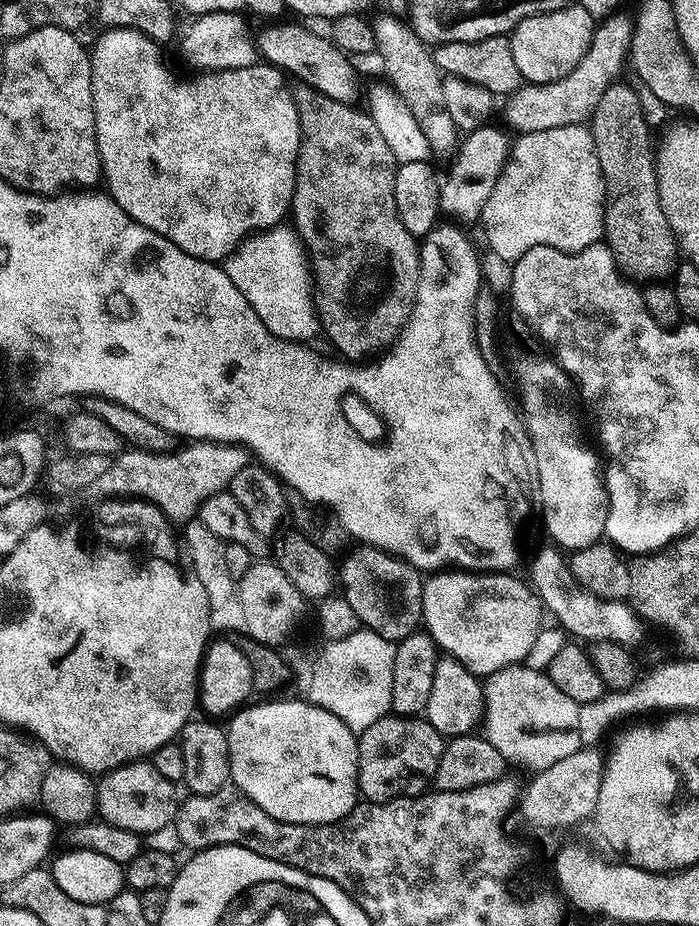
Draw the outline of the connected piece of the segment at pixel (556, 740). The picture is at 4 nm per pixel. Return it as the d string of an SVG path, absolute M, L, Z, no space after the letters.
M523 663L512 664L509 668L498 670L490 674L483 681L484 705L486 707L486 738L502 754L502 758L509 765L521 764L529 768L529 773L541 772L543 768L554 766L554 762L562 762L562 758L570 758L572 754L582 747L578 734L578 710L580 705L562 694L558 686L544 672L538 672Z

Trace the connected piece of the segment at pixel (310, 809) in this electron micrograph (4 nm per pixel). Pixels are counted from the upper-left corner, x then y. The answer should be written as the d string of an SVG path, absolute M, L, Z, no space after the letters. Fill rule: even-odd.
M280 698L269 699L272 700L269 704L253 703L241 707L227 721L231 783L243 790L258 806L262 806L270 818L278 818L282 822L333 824L350 815L360 796L357 733L352 732L340 718L309 703L307 699L276 699Z

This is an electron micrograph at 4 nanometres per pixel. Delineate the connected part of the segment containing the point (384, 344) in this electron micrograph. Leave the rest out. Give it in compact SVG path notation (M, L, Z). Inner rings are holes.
M322 94L322 98L316 98L316 102L312 106L312 112L306 110L306 120L300 120L300 126L306 126L306 134L308 134L308 136L300 136L300 140L308 140L308 142L300 142L290 220L293 220L291 223L294 225L294 231L300 237L300 243L306 249L314 285L316 316L320 320L323 335L326 334L332 339L333 346L345 356L341 356L345 361L364 362L369 358L375 357L372 356L375 352L380 354L385 350L391 349L396 341L400 339L405 328L408 327L408 320L412 317L416 295L418 294L420 244L417 237L412 236L410 230L406 230L406 226L402 226L402 218L398 218L398 206L394 198L394 178L396 177L398 163L394 158L394 154L390 152L389 146L386 146L386 141L382 138L381 131L375 126L374 118L367 111L362 110L362 112L359 112L358 109L351 108L352 106L351 103L335 100L326 94ZM352 296L373 296L373 300L368 304L369 312L352 312Z

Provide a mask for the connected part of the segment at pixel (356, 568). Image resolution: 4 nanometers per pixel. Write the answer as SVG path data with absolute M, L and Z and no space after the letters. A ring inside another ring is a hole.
M356 546L350 552L338 564L339 591L346 598L346 602L350 602L350 607L354 609L354 614L358 614L365 629L381 635L384 639L395 642L405 640L422 624L422 590L425 577L420 569L409 564L407 560L391 556L381 548Z

